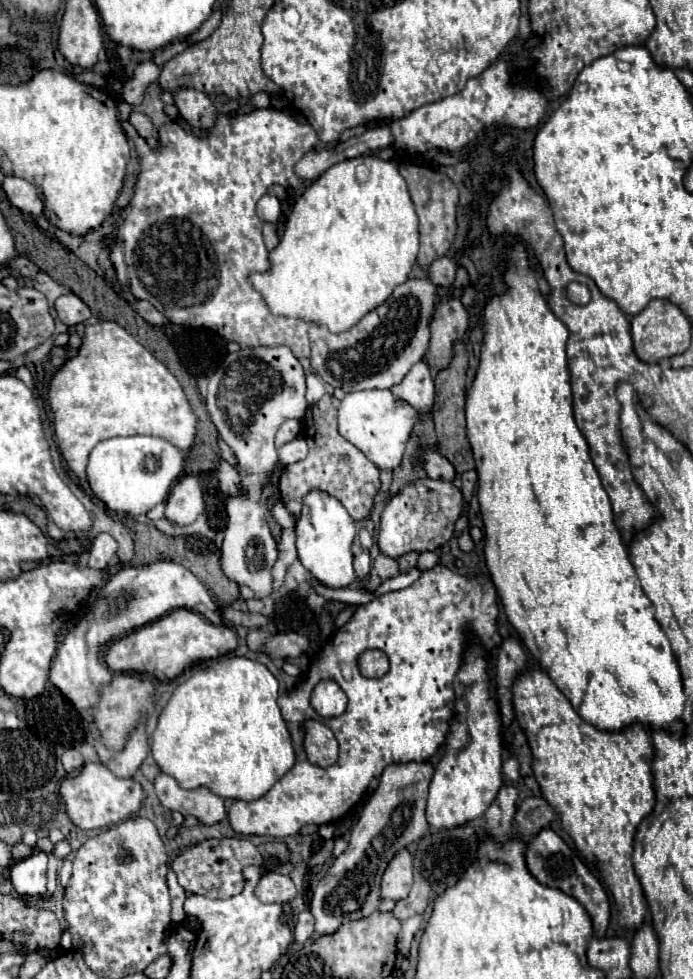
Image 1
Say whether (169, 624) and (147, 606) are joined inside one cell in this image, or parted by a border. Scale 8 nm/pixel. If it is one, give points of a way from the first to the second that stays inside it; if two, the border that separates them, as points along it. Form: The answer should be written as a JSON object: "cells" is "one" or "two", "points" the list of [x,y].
{"cells":"two","points":[[134,631],[134,629],[139,629],[152,621],[156,621],[156,619],[161,619],[174,609],[184,608],[194,611]]}

